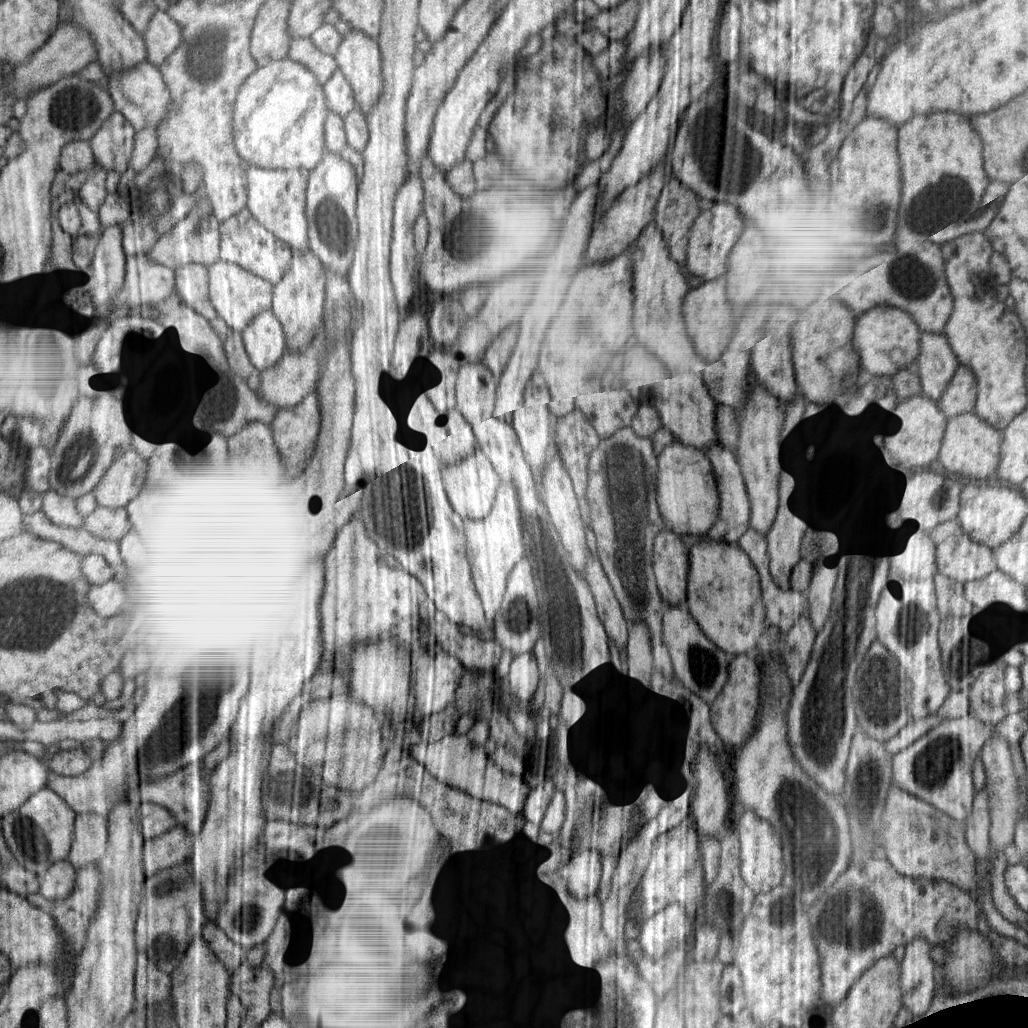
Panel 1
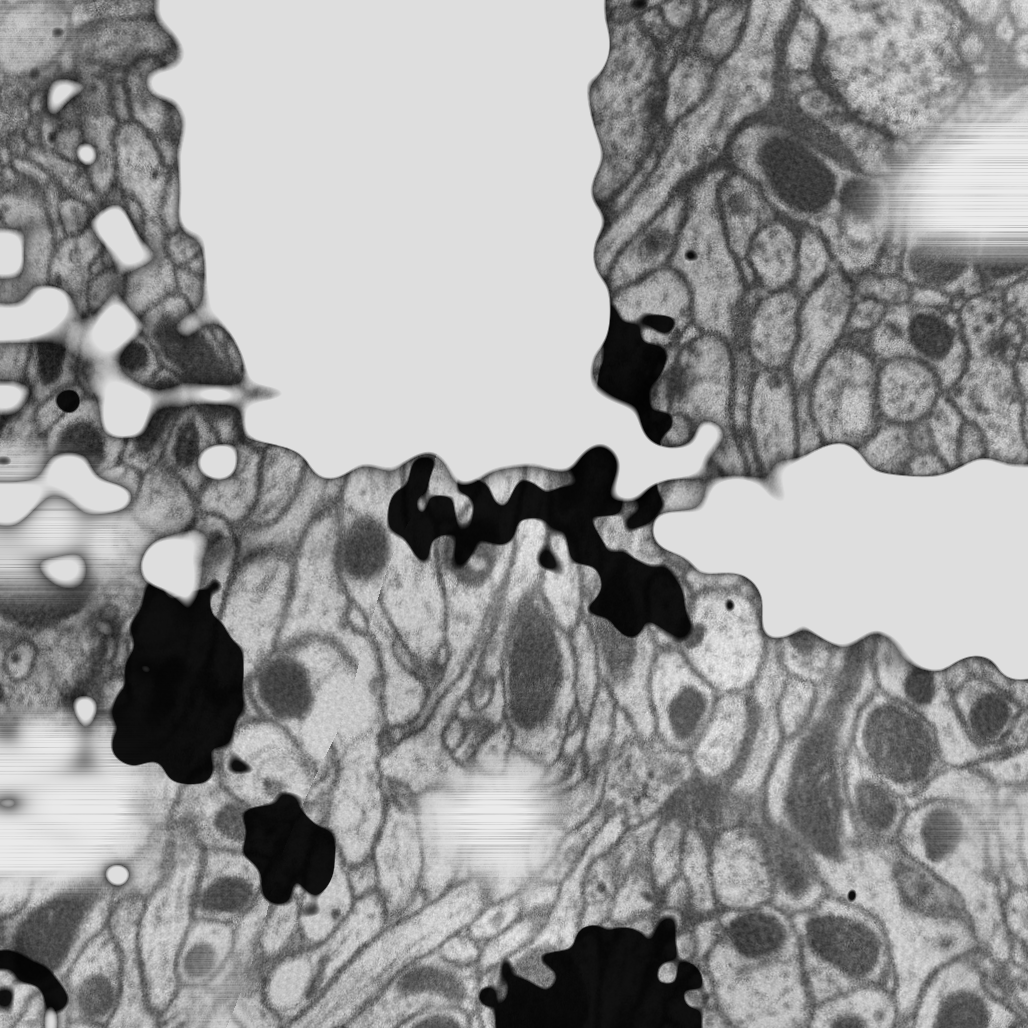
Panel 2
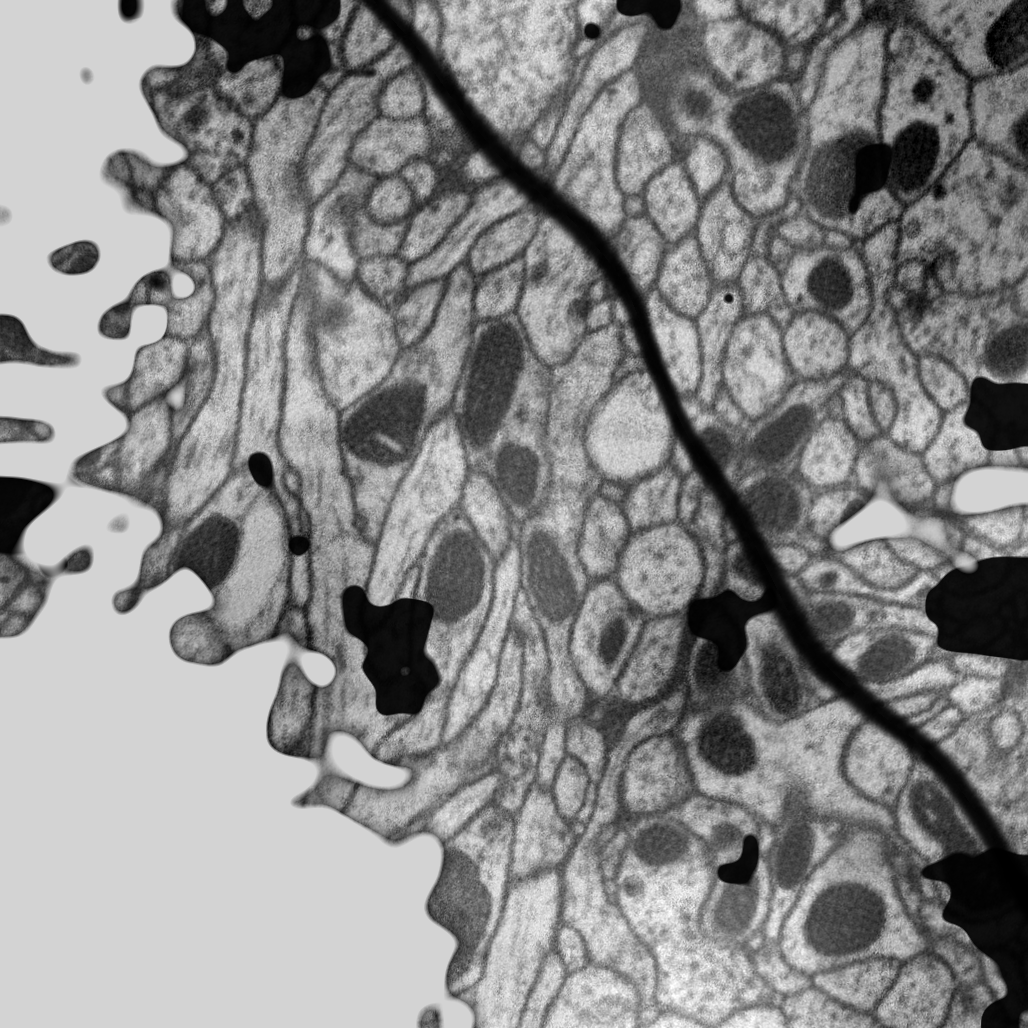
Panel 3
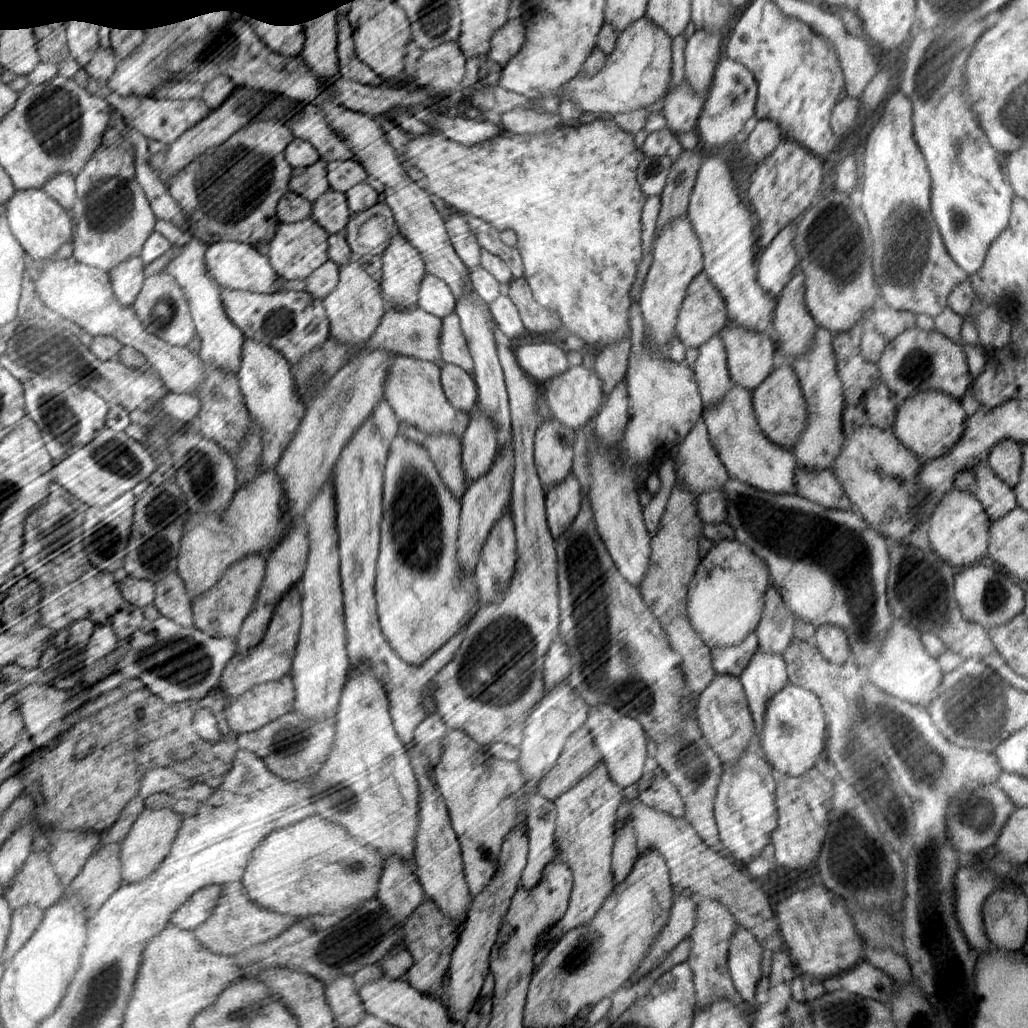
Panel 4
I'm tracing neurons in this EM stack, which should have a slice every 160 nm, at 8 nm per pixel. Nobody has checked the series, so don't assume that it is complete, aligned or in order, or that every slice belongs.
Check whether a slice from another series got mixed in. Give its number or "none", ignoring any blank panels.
none

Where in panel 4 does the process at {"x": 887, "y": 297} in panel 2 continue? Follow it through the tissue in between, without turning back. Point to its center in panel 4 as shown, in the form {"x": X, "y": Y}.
{"x": 891, "y": 323}

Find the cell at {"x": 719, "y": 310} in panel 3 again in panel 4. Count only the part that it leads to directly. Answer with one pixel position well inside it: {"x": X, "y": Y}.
{"x": 820, "y": 445}

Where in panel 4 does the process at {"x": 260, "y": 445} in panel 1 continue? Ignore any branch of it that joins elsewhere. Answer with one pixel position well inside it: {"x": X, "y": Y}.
{"x": 221, "y": 613}

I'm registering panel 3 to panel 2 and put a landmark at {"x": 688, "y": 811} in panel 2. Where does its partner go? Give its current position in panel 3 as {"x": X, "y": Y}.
{"x": 594, "y": 724}

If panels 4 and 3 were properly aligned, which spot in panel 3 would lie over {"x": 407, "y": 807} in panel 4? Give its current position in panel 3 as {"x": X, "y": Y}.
{"x": 268, "y": 567}

